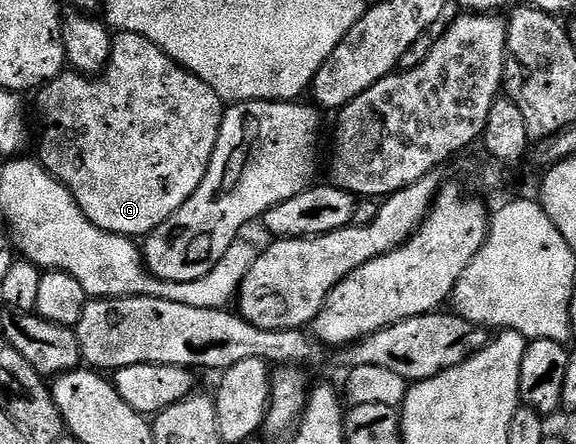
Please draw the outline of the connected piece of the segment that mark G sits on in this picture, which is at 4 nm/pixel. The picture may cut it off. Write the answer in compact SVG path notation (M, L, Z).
M131 31L115 34L113 41L110 60L101 75L87 77L77 73L63 73L51 83L43 85L37 92L38 115L42 118L42 140L38 143L36 158L53 179L63 183L68 193L72 193L76 205L80 205L84 217L88 217L92 225L113 235L145 237L151 235L160 225L164 225L164 221L168 221L168 217L172 217L172 213L176 213L176 209L180 209L184 201L192 197L192 193L196 192L200 181L204 179L204 173L208 172L209 161L212 160L212 153L216 149L216 141L220 137L224 100L208 85L204 85L200 77L196 77L191 71L184 70L179 63L172 61L172 57L165 55L152 41Z

